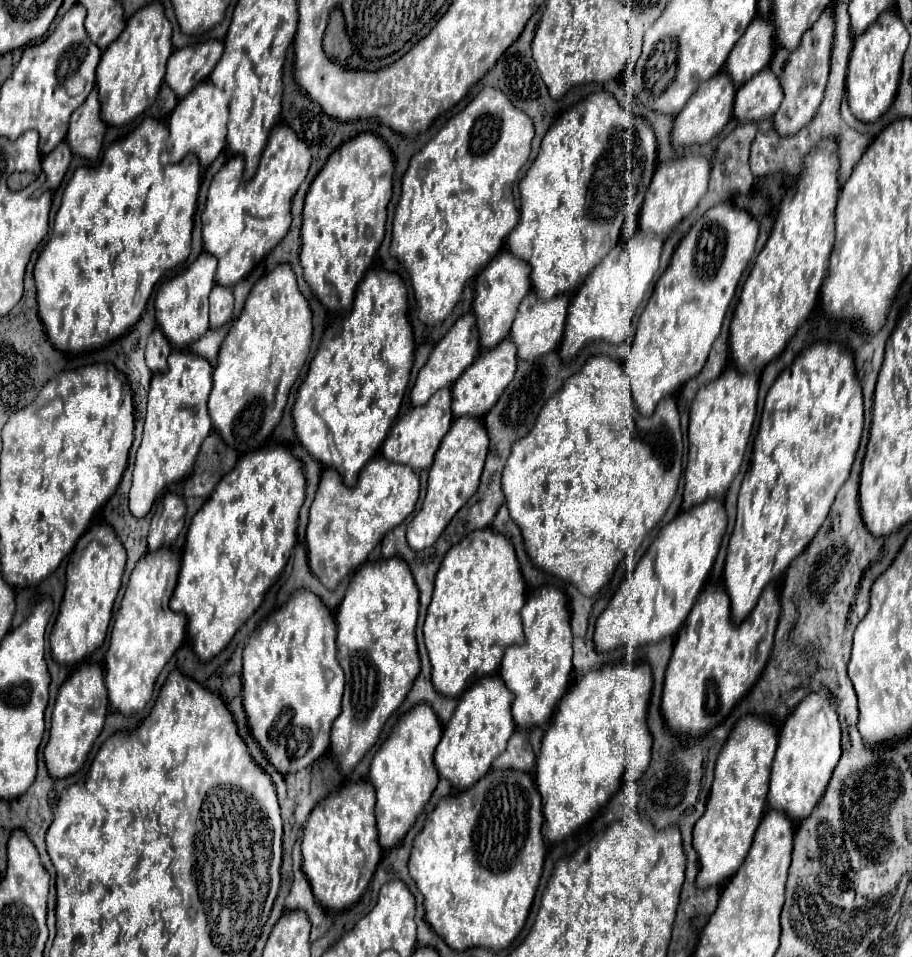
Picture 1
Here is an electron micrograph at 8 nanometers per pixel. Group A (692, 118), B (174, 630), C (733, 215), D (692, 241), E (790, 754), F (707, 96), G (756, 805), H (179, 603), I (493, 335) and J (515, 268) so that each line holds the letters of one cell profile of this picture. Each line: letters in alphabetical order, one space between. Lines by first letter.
A F
B
C D
E
G
H
I J

